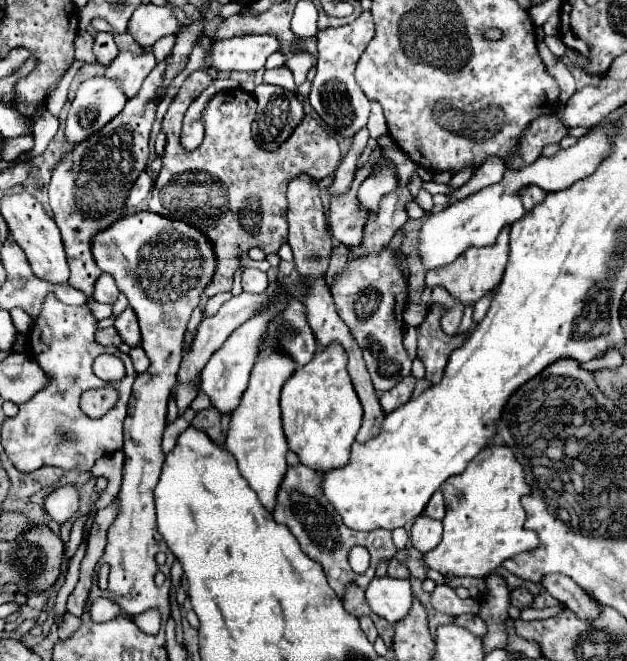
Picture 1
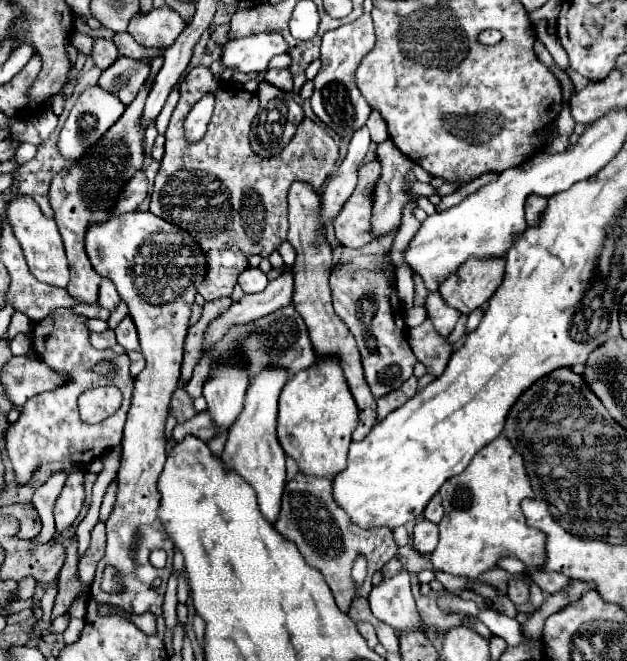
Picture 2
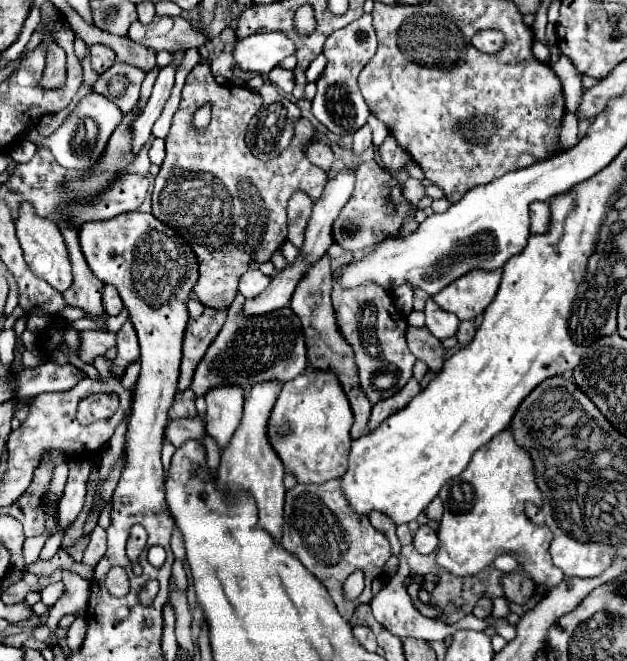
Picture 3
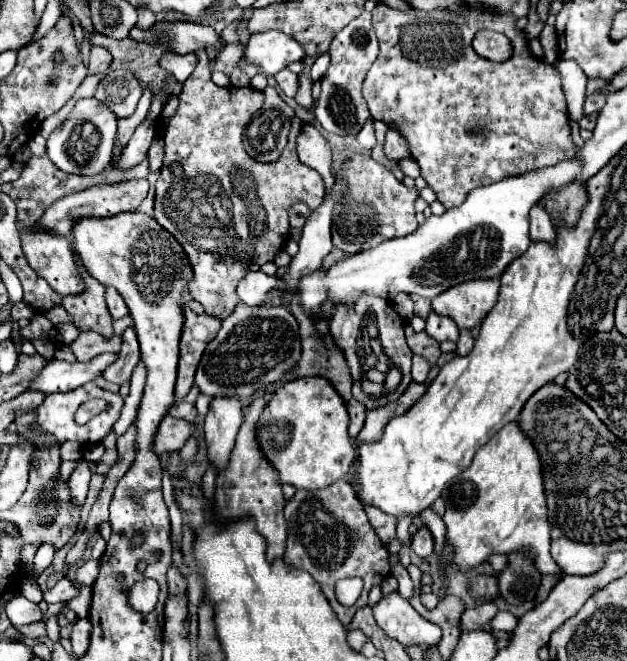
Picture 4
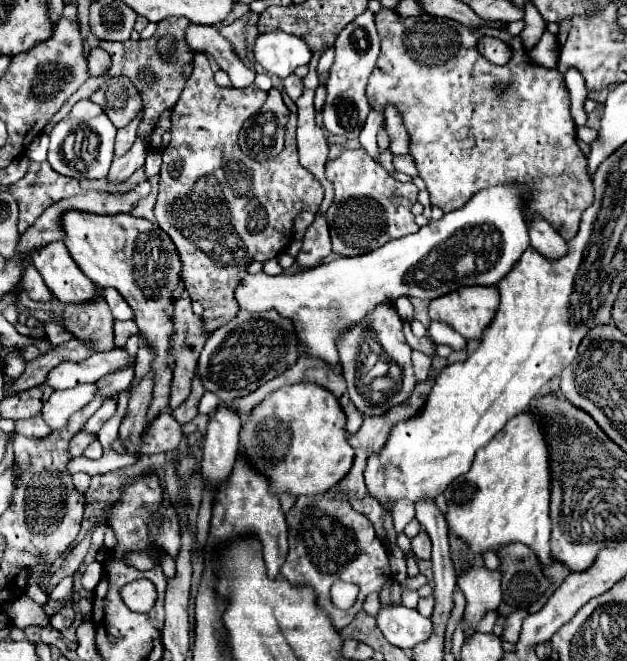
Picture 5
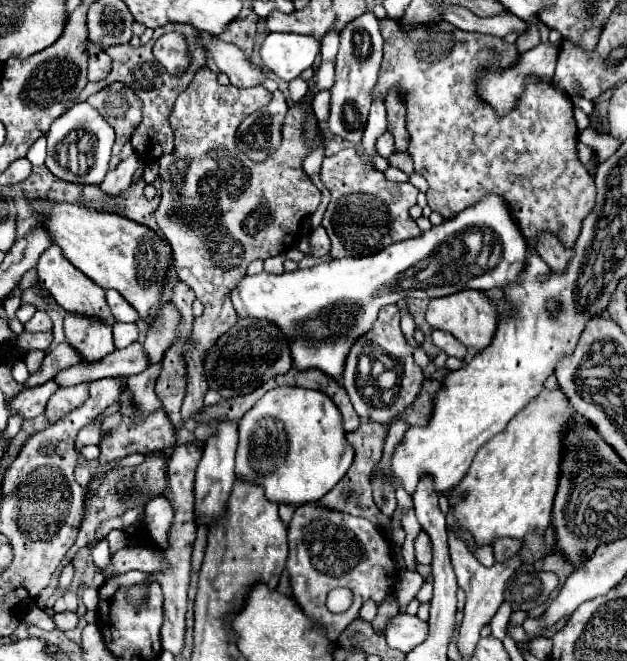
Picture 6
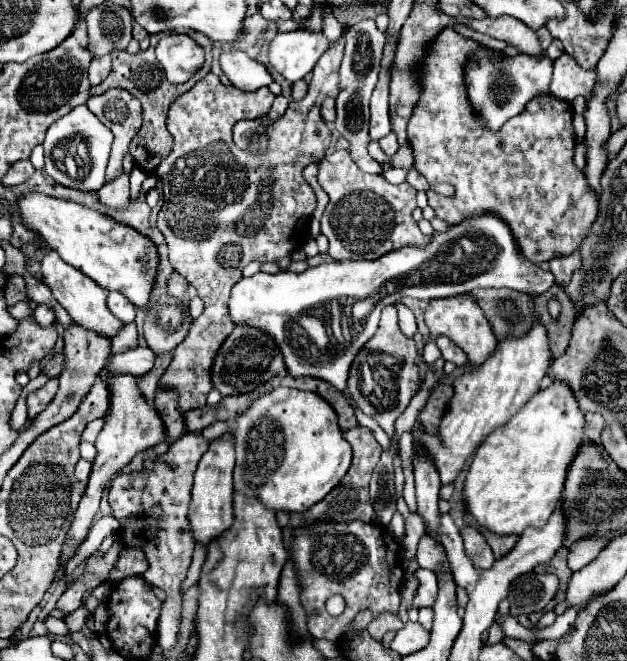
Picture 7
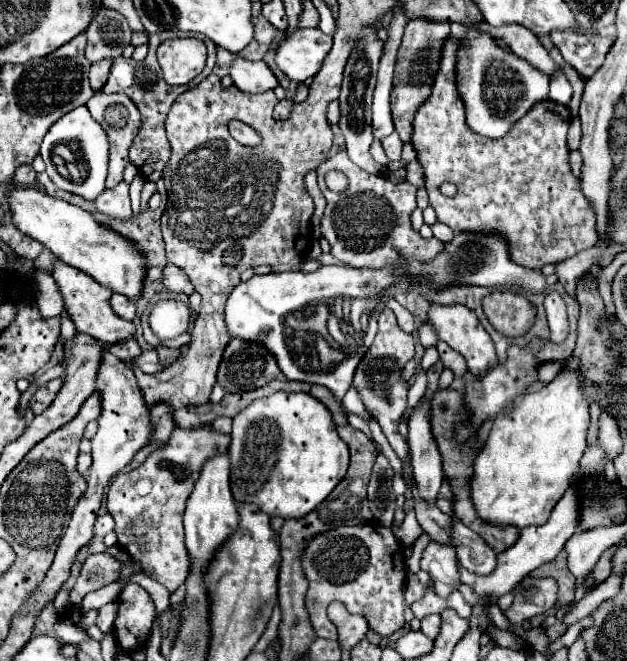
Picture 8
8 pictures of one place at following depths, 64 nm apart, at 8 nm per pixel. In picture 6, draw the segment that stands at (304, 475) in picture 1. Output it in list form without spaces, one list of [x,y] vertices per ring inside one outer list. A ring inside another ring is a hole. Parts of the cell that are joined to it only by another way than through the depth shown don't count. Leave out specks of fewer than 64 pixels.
[[[318,502],[300,504],[288,526],[288,546],[290,556],[286,572],[290,576],[292,594],[308,616],[326,626],[330,640],[340,636],[340,632],[358,616],[360,606],[366,600],[372,598],[380,604],[396,584],[393,545],[366,518],[348,516],[344,512],[318,506]],[[336,586],[348,586],[354,592],[352,606],[340,614],[332,614],[326,608],[326,596]]]

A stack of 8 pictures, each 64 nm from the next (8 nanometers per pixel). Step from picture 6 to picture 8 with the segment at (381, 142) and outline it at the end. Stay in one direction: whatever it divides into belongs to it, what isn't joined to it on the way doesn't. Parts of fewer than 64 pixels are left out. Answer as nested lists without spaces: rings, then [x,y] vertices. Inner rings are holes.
[[[392,132],[390,136],[386,136],[386,138],[382,140],[382,146],[384,146],[386,156],[388,156],[390,160],[400,160],[400,152],[402,152],[402,140],[398,138],[398,134],[396,134],[396,132]]]

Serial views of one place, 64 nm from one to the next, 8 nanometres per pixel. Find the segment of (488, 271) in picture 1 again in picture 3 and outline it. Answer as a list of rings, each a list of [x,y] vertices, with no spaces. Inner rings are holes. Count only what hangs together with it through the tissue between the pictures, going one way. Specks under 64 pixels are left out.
[[[496,268],[496,272],[468,272],[468,276],[460,276],[460,280],[442,288],[434,300],[442,310],[454,312],[460,320],[476,318],[496,296],[500,278],[502,268]]]

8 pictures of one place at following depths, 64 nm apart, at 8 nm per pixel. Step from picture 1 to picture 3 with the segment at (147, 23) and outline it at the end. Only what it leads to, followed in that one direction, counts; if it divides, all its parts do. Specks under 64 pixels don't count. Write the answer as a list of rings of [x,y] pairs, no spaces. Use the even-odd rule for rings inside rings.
[[[158,14],[150,24],[142,24],[140,20],[136,20],[128,30],[128,38],[152,50],[168,52],[174,52],[178,48],[200,48],[208,40],[208,36],[200,28],[194,28],[188,20],[180,16]]]

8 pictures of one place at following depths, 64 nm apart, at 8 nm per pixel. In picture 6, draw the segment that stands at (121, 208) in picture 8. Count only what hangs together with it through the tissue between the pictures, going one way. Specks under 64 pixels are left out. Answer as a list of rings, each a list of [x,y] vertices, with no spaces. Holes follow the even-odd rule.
[[[136,152],[132,154],[132,156],[128,156],[126,160],[122,160],[116,168],[112,168],[108,174],[106,174],[106,178],[104,178],[104,182],[100,184],[100,188],[106,192],[106,194],[120,194],[120,192],[124,192],[128,186],[130,186],[130,182],[132,182],[132,174],[138,170],[138,168],[142,168],[144,166],[144,162],[140,160],[140,156],[136,156]]]

